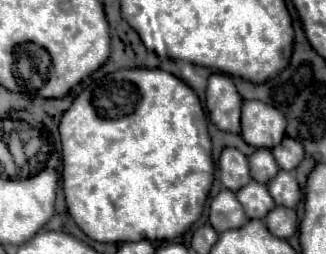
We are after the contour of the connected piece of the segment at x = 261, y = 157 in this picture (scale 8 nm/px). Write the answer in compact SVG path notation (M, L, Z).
M258 149L250 155L250 173L258 183L268 183L278 173L278 169L280 167L276 165L270 149Z

